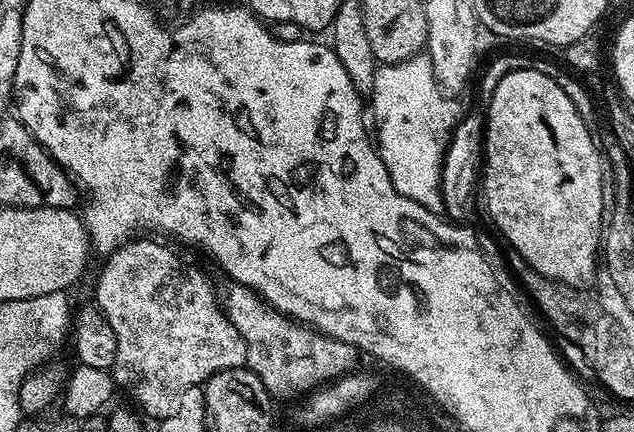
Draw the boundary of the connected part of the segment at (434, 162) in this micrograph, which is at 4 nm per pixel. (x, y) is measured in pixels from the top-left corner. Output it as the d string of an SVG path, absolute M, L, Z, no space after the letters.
M427 55L411 56L409 60L403 60L397 64L386 64L377 67L376 77L374 78L374 90L370 97L370 112L376 115L376 128L374 124L374 140L378 145L378 151L382 162L386 166L386 170L390 174L390 182L394 182L394 190L398 190L398 194L402 194L406 198L410 198L410 202L418 202L418 206L426 206L426 210L437 214L444 212L444 196L440 193L440 179L442 178L442 170L444 169L444 154L448 151L448 141L452 138L452 133L456 131L457 124L462 119L462 111L455 104L456 100L449 98L441 91L440 84L436 81L432 64Z

